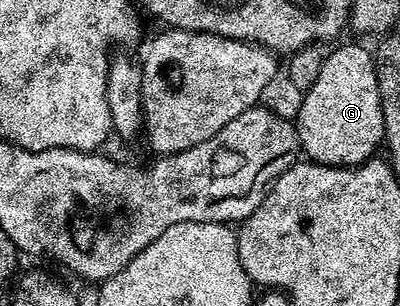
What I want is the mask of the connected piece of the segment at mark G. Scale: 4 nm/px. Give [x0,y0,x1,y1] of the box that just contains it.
[294,43,383,167]

